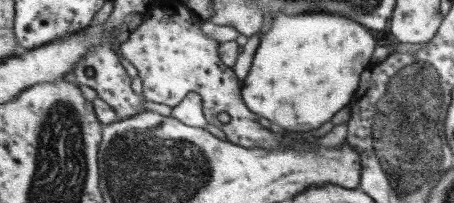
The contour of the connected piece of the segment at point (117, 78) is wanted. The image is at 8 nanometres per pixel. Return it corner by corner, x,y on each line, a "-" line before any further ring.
92,45
88,55
84,55
84,59
76,63
75,81
80,85
84,84
96,90
99,98
102,98
108,105
118,113
118,120
130,119
134,115
146,111
142,108
142,102
146,101
146,96
141,94
137,96
132,90
132,78
128,76
122,60
118,58
118,54
108,45

